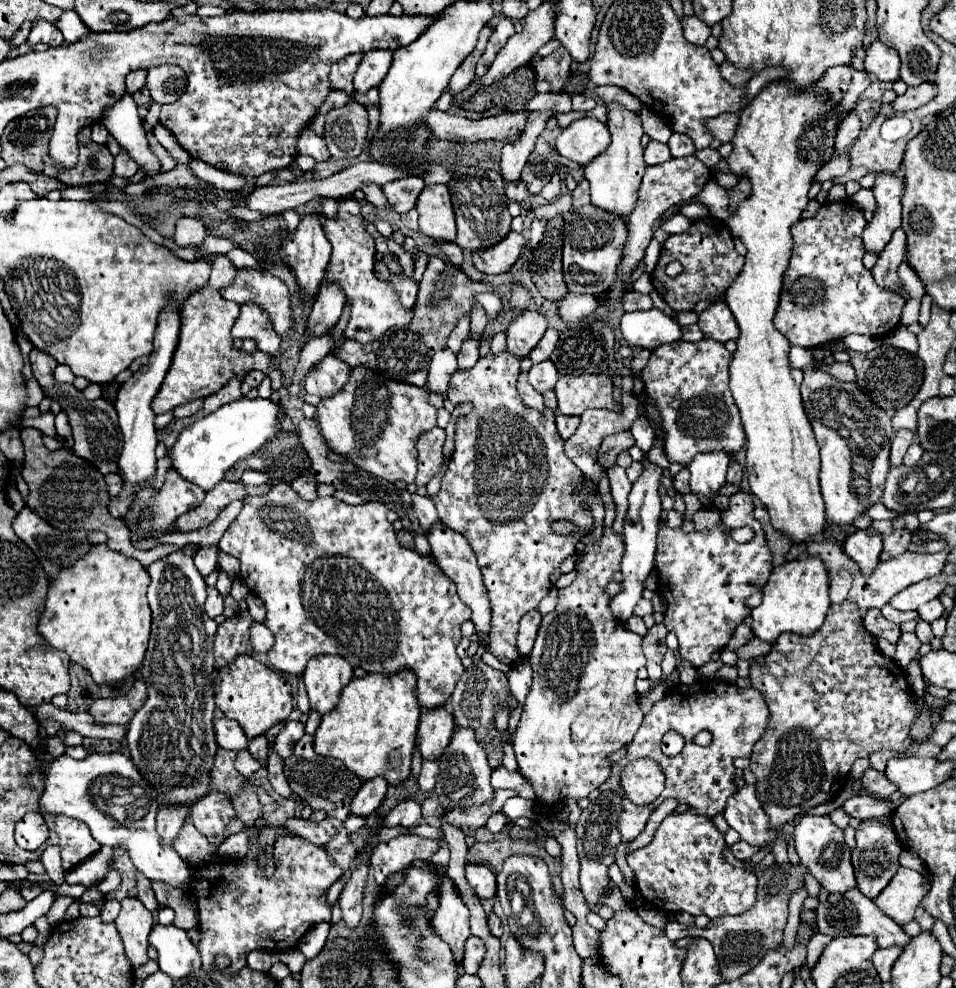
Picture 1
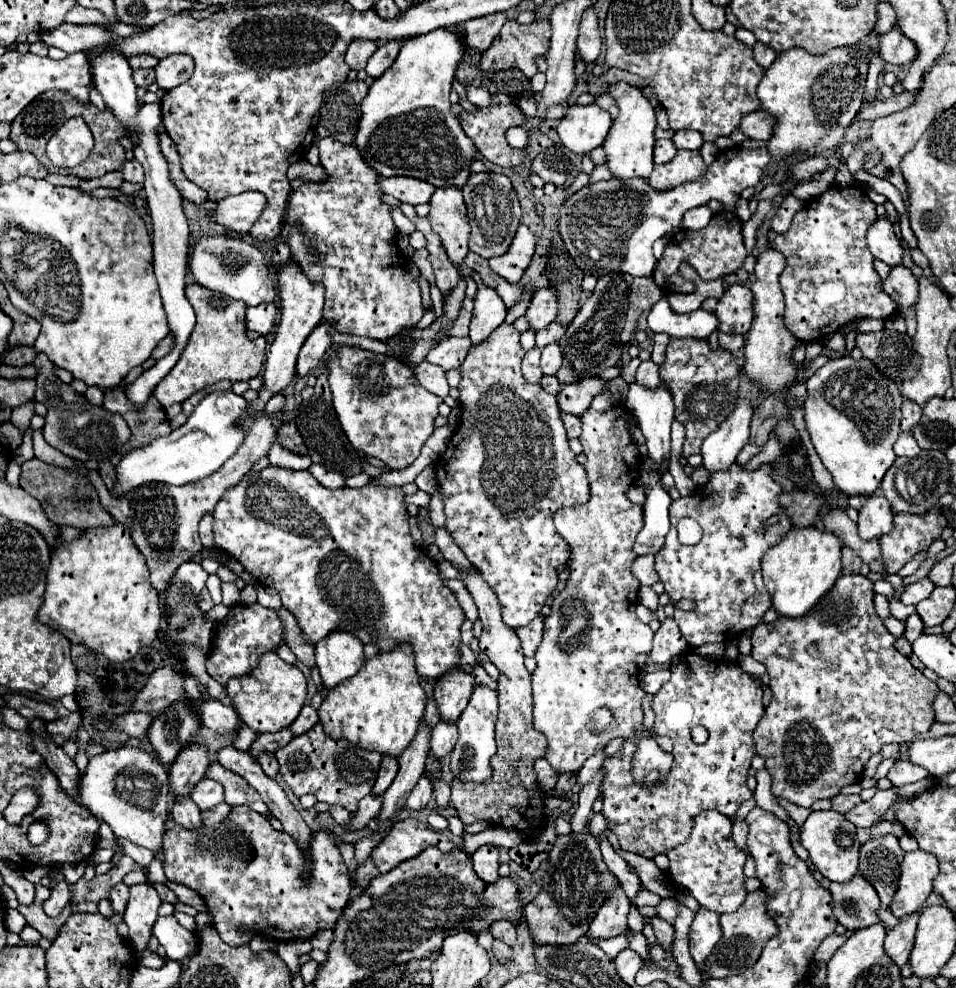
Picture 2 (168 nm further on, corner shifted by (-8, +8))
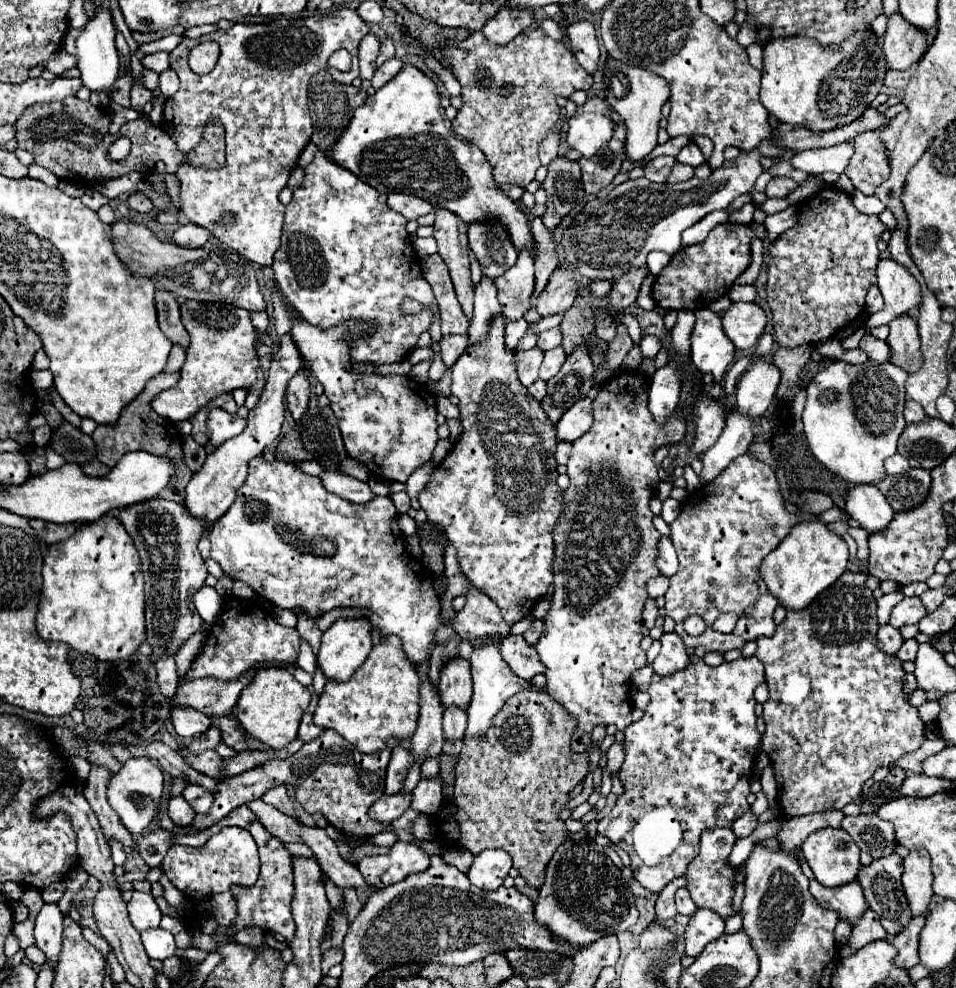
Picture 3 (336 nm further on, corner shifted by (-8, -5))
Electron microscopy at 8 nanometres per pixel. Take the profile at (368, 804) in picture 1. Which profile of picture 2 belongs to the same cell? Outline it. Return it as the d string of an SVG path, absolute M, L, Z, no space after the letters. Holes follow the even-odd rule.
M384 756L384 758L382 758L382 764L380 764L378 778L376 778L376 784L374 784L374 788L372 788L372 794L382 796L382 794L386 792L386 788L392 784L396 772L398 772L398 758L388 758L388 756Z

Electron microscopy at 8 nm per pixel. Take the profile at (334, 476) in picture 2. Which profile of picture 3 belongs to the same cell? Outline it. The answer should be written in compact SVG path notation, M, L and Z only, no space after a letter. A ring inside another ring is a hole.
M324 471L320 475L320 479L324 481L324 487L352 503L368 503L370 499L374 499L372 489L368 487L368 483L358 481L346 473L340 471Z

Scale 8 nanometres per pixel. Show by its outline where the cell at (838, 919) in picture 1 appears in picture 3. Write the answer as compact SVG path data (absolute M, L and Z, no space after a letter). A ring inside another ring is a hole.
M812 879L810 893L822 907L836 909L840 913L840 917L848 919L852 925L868 909L868 903L864 901L864 893L862 893L858 881L846 883L840 887L824 887L816 879Z

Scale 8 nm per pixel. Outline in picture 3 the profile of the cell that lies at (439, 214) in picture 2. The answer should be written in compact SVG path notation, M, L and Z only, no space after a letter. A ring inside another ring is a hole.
M446 209L436 211L434 223L434 239L438 243L438 255L450 269L450 277L454 283L456 297L464 309L464 315L472 319L472 297L474 287L470 279L470 265L468 265L468 237L466 237L466 223L460 221L454 213ZM464 237L464 253L460 239Z

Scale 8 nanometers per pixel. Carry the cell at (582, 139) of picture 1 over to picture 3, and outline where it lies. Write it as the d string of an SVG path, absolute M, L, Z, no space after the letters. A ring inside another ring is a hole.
M594 95L568 119L570 131L566 141L572 149L580 151L584 157L592 157L600 147L612 139L614 119L610 117L610 105Z

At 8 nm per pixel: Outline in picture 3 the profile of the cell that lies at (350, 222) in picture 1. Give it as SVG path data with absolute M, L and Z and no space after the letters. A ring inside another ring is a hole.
M318 151L316 157L312 159L312 163L304 169L304 179L300 183L298 189L294 189L294 197L292 201L286 205L286 215L284 215L284 227L282 227L282 243L278 247L278 251L274 253L274 275L276 275L276 285L280 287L280 291L286 295L288 303L312 325L316 327L322 327L322 329L328 329L332 325L340 325L348 319L372 319L374 323L378 323L378 331L370 337L362 337L360 341L354 341L352 343L352 349L350 349L350 359L352 363L374 363L374 365L382 365L382 363L398 363L402 359L406 359L406 355L414 349L420 333L424 331L430 331L430 325L432 321L438 317L438 309L436 309L436 299L434 299L434 293L432 293L432 287L428 285L428 281L424 279L422 275L422 267L420 267L420 257L416 259L416 253L412 251L412 243L410 243L410 235L406 231L406 219L400 217L400 213L392 211L388 205L386 205L386 195L384 193L378 193L376 189L372 189L370 185L362 183L354 173L348 173L346 169L340 169L336 163L332 163L326 153ZM404 297L410 297L410 299L416 299L424 305L424 311L420 315L402 315L400 313L400 303Z

